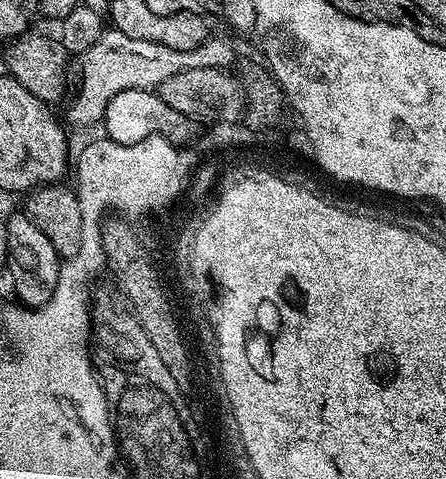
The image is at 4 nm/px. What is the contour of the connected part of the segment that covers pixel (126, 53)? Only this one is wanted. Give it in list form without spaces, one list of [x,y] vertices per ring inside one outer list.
[[[109,27],[80,57],[80,89],[72,100],[72,120],[76,124],[99,125],[109,102],[122,90],[159,89],[166,78],[195,68],[233,67],[236,52],[228,40],[209,38],[194,50],[170,50],[170,46],[158,46],[158,42],[142,42],[142,38],[130,38],[117,28]]]

